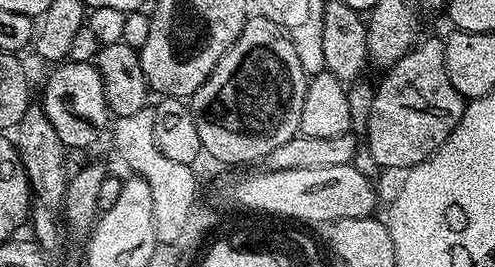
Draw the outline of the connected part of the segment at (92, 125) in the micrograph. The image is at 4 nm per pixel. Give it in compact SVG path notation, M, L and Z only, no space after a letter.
M70 61L58 64L45 81L43 108L51 127L59 131L59 139L70 150L85 149L101 137L101 128L108 126L111 114L103 95L103 79L93 61Z

